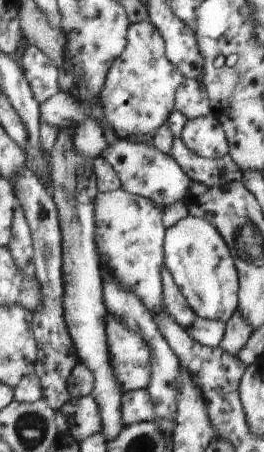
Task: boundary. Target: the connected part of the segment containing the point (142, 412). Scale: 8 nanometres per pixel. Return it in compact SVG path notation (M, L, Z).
M145 388L123 393L120 408L121 419L125 426L155 419L153 402Z

